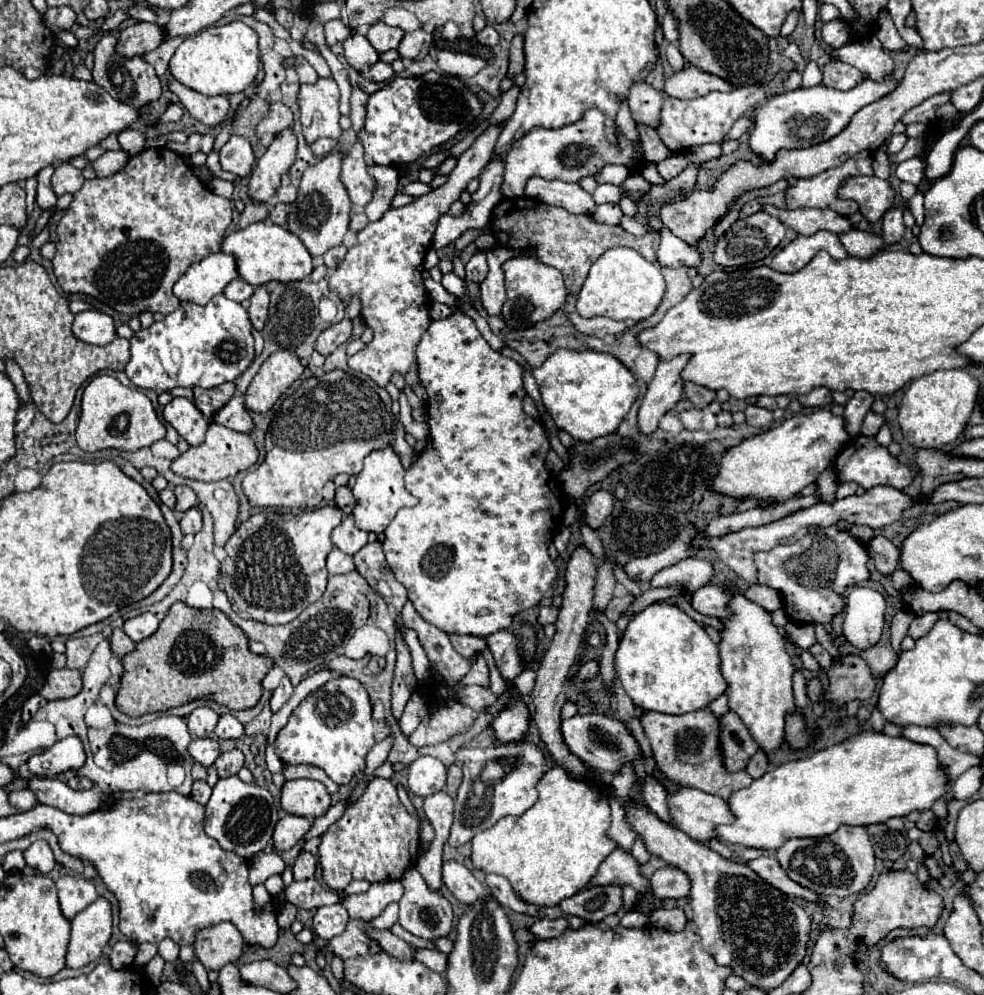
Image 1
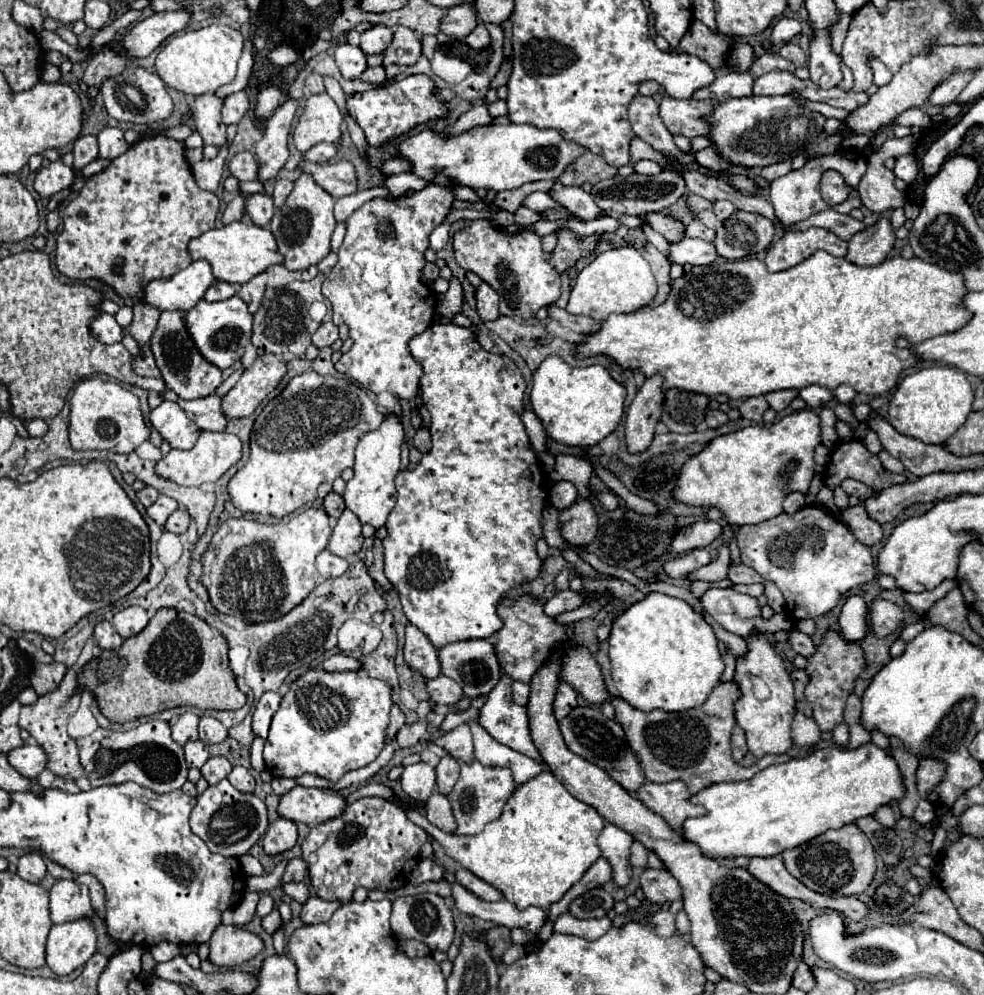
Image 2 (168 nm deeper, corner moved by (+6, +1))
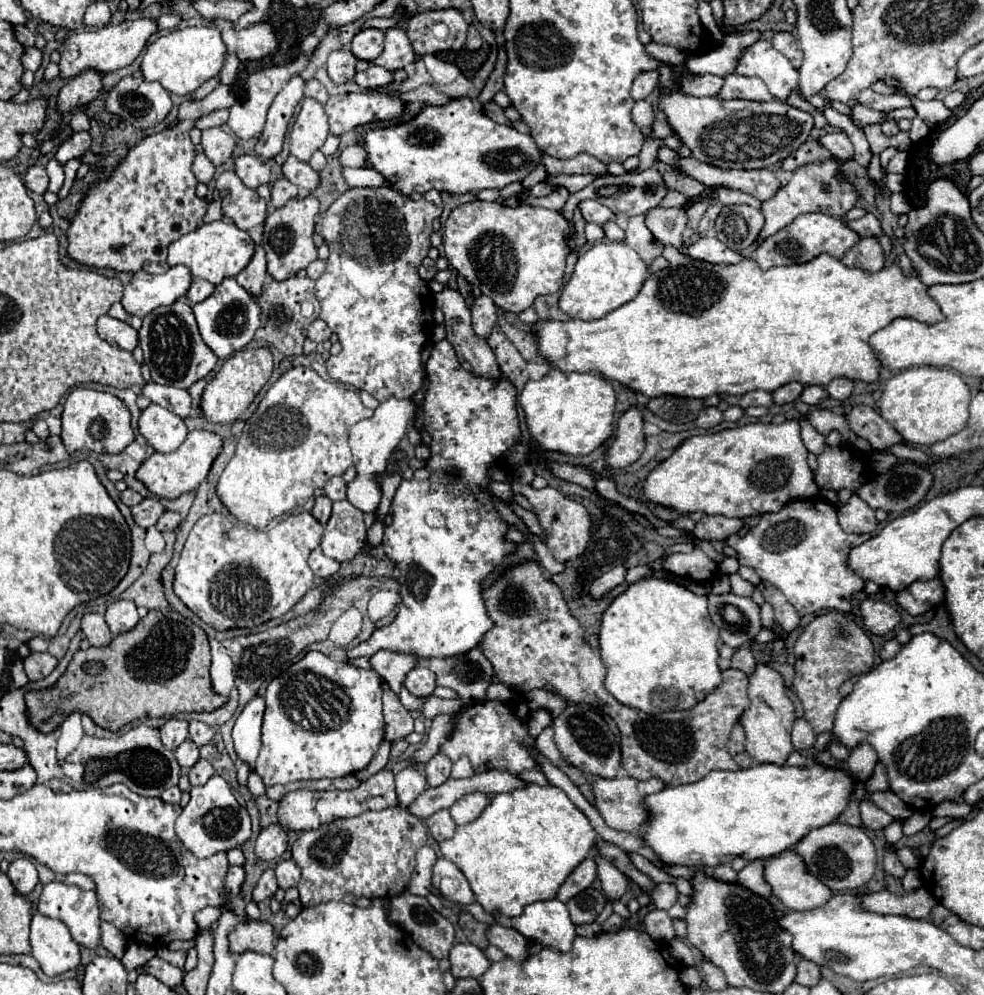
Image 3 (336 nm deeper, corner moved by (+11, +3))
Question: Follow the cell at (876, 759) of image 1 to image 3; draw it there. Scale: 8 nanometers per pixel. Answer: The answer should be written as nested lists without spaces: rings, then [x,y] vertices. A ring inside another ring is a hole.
[[[758,764],[746,770],[722,772],[714,770],[706,778],[682,786],[666,786],[664,790],[644,798],[648,822],[644,830],[644,844],[654,850],[658,860],[668,866],[718,866],[730,864],[736,856],[746,860],[772,858],[796,846],[810,830],[832,824],[848,806],[854,782],[842,770],[832,770],[822,764],[810,768]]]

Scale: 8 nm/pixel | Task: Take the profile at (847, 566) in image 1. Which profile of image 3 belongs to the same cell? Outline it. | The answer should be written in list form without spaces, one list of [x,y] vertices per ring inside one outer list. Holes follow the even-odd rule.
[[[794,500],[780,512],[764,514],[756,528],[744,538],[732,534],[728,546],[738,552],[738,562],[750,566],[756,574],[776,586],[800,616],[820,610],[850,612],[850,600],[864,588],[864,580],[846,568],[846,558],[852,546],[866,542],[872,534],[846,534],[838,524],[836,506],[822,500]]]

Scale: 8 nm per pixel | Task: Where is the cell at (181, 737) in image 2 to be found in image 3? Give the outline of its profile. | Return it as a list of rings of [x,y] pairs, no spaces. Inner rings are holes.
[[[172,718],[160,728],[160,734],[162,734],[162,744],[168,750],[176,750],[188,738],[188,722]]]

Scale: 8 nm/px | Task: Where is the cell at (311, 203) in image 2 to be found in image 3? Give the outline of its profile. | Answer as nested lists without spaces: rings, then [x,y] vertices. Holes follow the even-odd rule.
[[[308,194],[308,196],[298,196],[292,198],[286,206],[274,210],[264,224],[264,250],[266,250],[266,260],[268,260],[268,274],[282,282],[290,276],[294,276],[298,270],[306,268],[312,260],[318,258],[312,236],[314,236],[314,224],[318,216],[320,202]]]

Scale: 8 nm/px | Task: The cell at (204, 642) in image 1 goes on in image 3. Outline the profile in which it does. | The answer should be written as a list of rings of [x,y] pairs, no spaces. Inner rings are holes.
[[[150,610],[130,632],[118,634],[110,646],[106,648],[88,648],[78,650],[70,660],[66,672],[58,682],[62,682],[62,714],[82,712],[88,714],[94,724],[104,730],[118,732],[122,726],[146,718],[162,718],[178,712],[212,712],[220,708],[226,698],[212,692],[210,684],[210,646],[206,632],[188,622],[188,620],[172,620],[164,614]]]

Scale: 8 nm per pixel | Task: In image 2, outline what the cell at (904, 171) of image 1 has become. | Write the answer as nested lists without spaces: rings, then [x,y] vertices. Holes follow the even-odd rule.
[[[911,154],[899,156],[899,158],[897,158],[897,164],[895,164],[895,168],[893,168],[893,172],[895,172],[895,176],[901,178],[903,182],[911,184],[911,182],[917,178],[917,172],[919,172],[917,160],[915,160]]]

